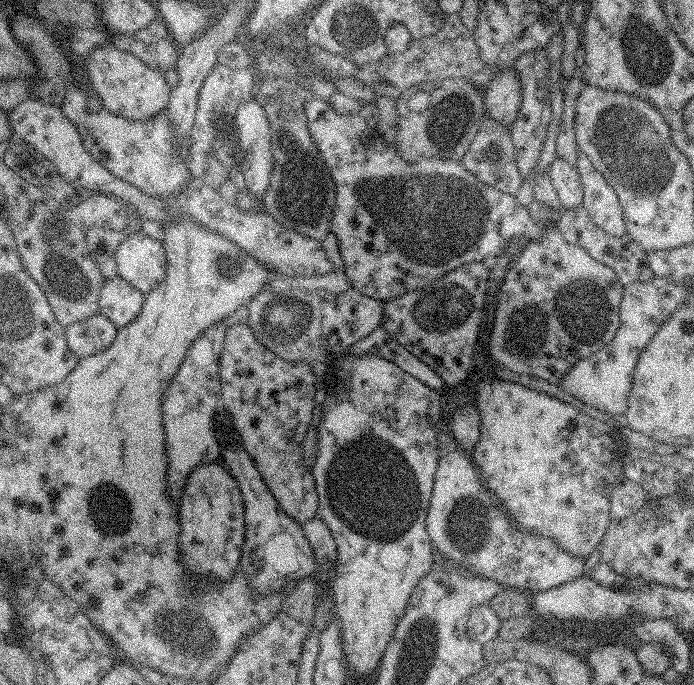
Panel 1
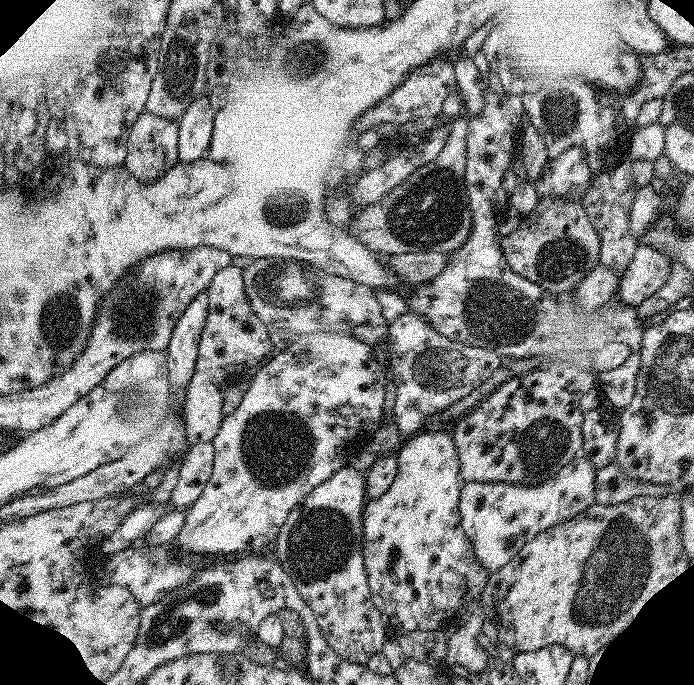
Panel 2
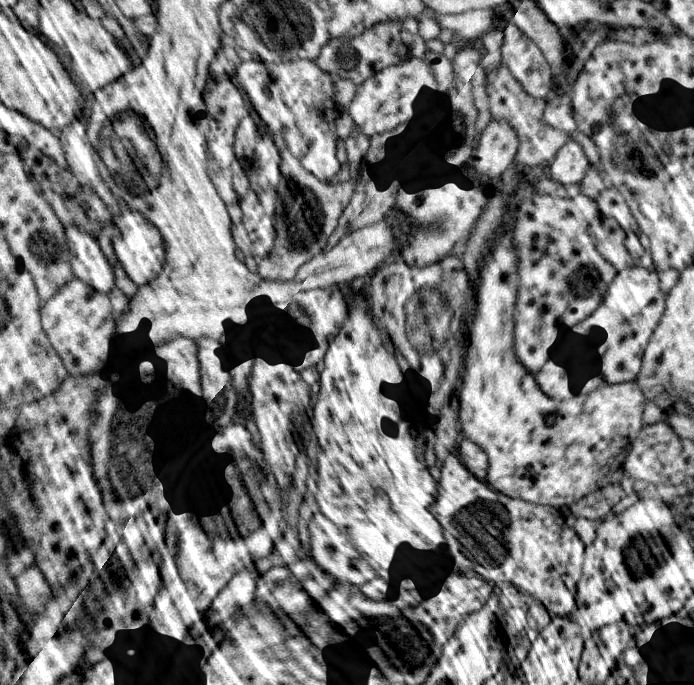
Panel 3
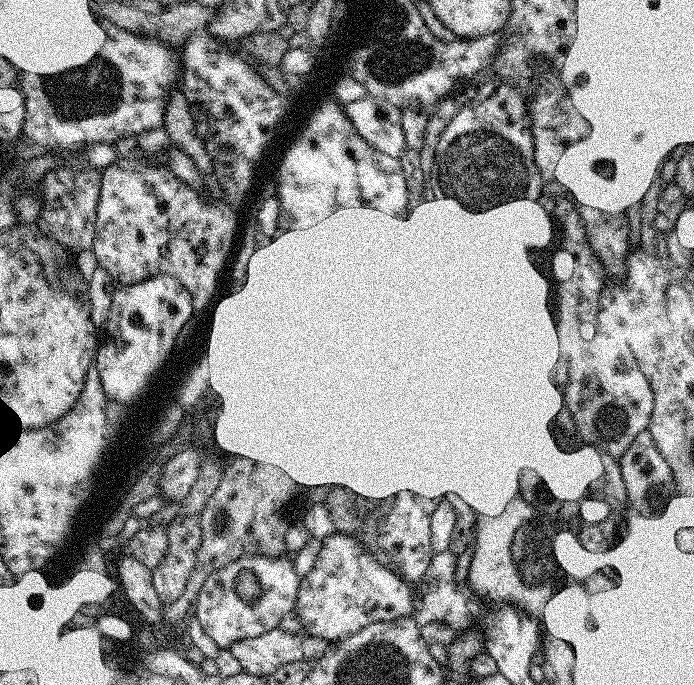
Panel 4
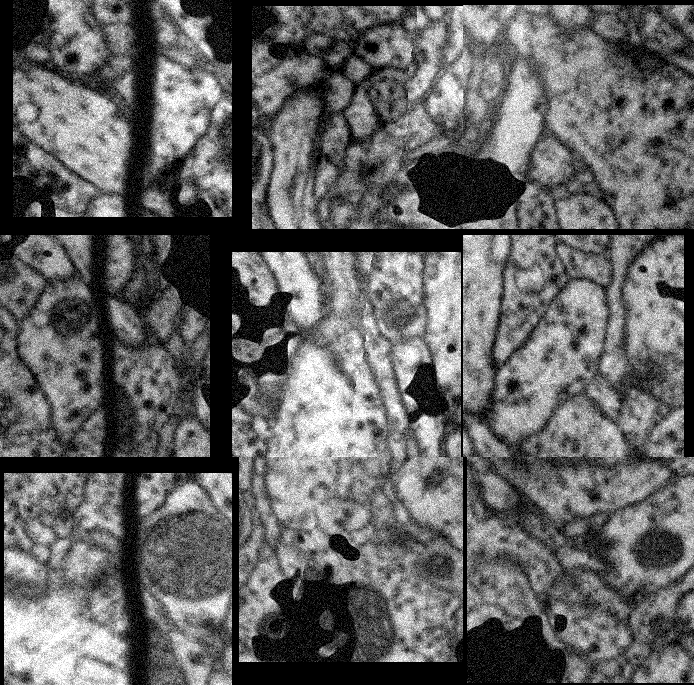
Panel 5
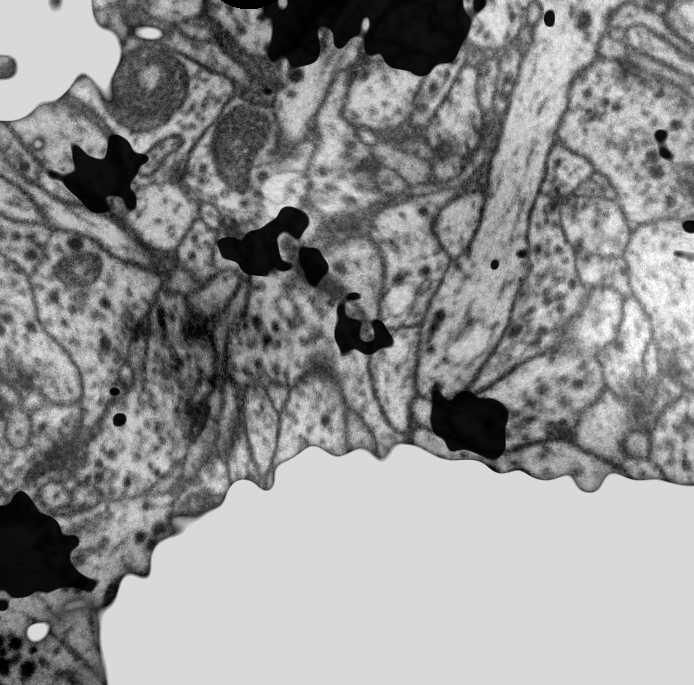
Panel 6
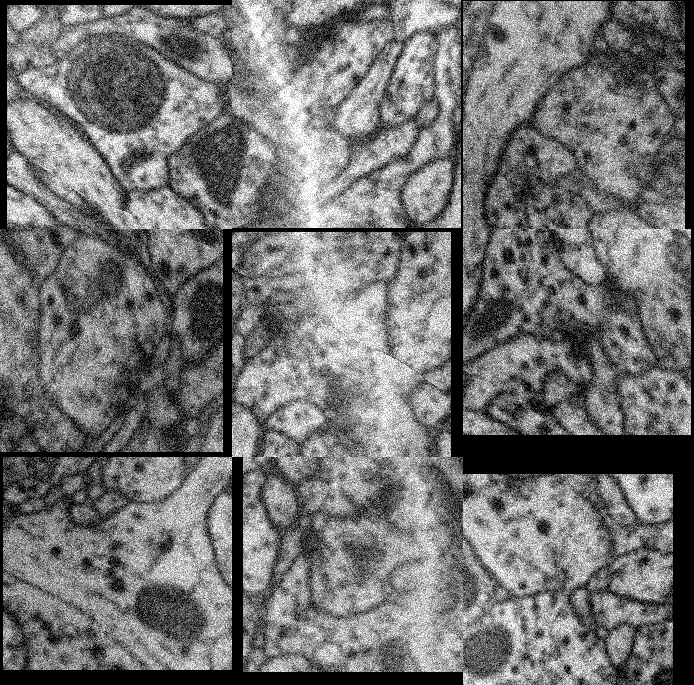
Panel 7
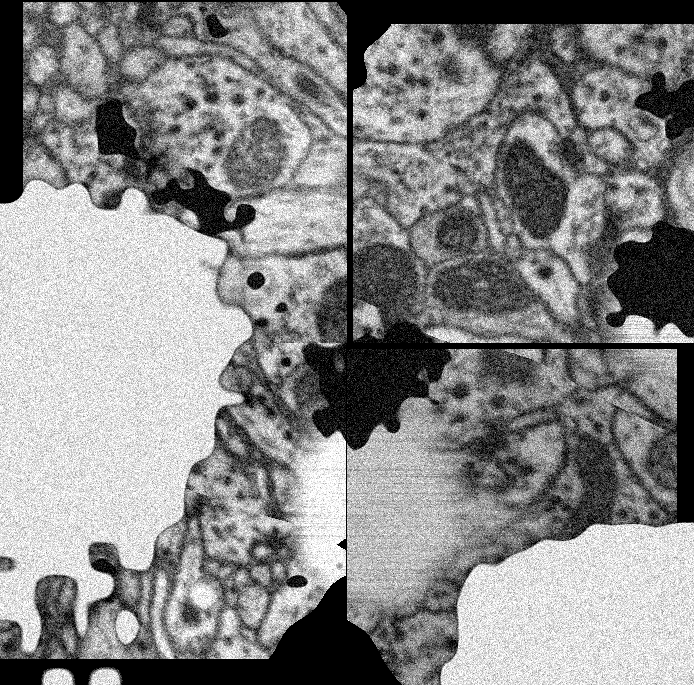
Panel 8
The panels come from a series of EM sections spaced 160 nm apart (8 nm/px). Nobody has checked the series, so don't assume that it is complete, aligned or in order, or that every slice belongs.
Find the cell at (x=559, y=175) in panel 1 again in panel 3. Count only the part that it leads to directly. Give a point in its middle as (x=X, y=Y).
(x=569, y=166)

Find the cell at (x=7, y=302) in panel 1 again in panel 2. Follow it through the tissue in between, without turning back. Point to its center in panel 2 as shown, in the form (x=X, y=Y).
(x=99, y=99)

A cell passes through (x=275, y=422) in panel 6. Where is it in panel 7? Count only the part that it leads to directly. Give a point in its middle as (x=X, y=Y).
(x=298, y=458)

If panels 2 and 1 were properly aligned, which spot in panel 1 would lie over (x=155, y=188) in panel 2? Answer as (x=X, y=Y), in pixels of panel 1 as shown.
(x=115, y=350)

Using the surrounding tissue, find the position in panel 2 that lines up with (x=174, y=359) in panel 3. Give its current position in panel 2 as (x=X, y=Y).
(x=182, y=248)

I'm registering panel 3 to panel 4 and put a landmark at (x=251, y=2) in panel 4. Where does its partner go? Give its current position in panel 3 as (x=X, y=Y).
(x=549, y=666)

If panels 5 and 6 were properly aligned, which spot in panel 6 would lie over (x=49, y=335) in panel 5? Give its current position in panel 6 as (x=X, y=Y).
(x=70, y=298)

